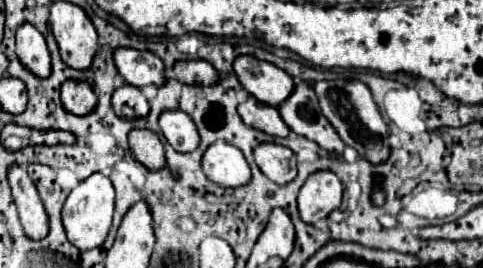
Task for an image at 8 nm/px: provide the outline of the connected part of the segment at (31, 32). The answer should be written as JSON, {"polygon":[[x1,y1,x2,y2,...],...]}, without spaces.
{"polygon":[[24,23,24,27,20,27,16,33,16,55,20,63,34,75,42,79,50,77,50,53,44,35,30,23]]}

